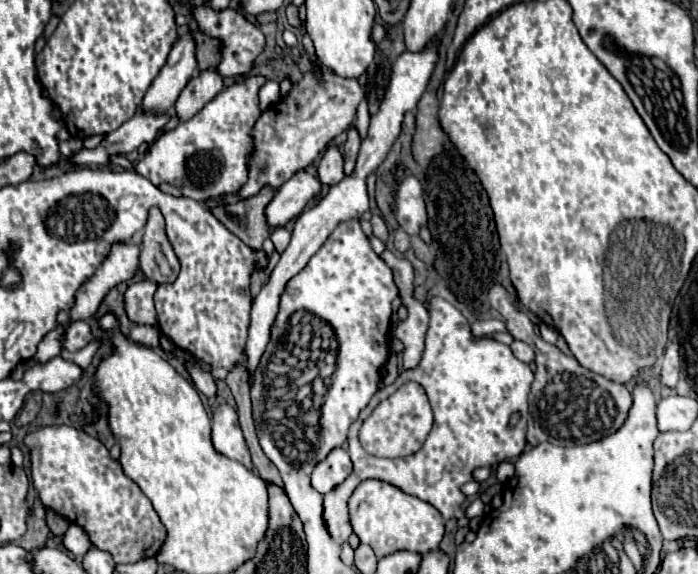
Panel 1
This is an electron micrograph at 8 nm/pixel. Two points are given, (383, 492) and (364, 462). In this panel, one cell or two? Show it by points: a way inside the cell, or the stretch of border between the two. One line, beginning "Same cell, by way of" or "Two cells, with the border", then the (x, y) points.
Two cells, with the border (349, 512), (349, 498), (352, 496), (354, 489), (366, 479), (386, 481), (386, 483), (391, 483), (402, 489), (404, 493), (422, 499), (422, 501)

